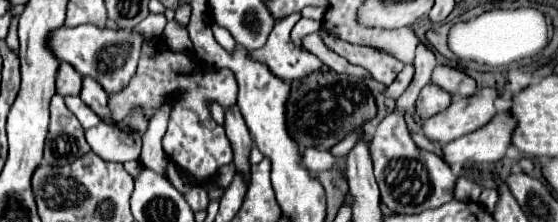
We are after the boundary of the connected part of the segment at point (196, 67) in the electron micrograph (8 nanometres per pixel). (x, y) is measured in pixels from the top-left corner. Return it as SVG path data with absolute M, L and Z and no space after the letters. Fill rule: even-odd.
M159 37L147 39L141 49L141 59L137 73L129 81L125 89L119 93L109 95L109 109L111 109L111 123L123 121L133 107L141 107L147 119L155 115L159 105L163 105L167 99L173 99L173 107L169 113L167 135L165 135L165 153L169 159L179 165L191 181L197 185L209 183L215 179L217 169L231 163L231 143L227 141L221 127L215 129L203 129L201 119L195 111L209 111L211 103L219 103L221 107L229 109L237 101L237 81L235 75L229 69L209 71L195 57L189 57L187 53L175 53L169 45L165 45Z

